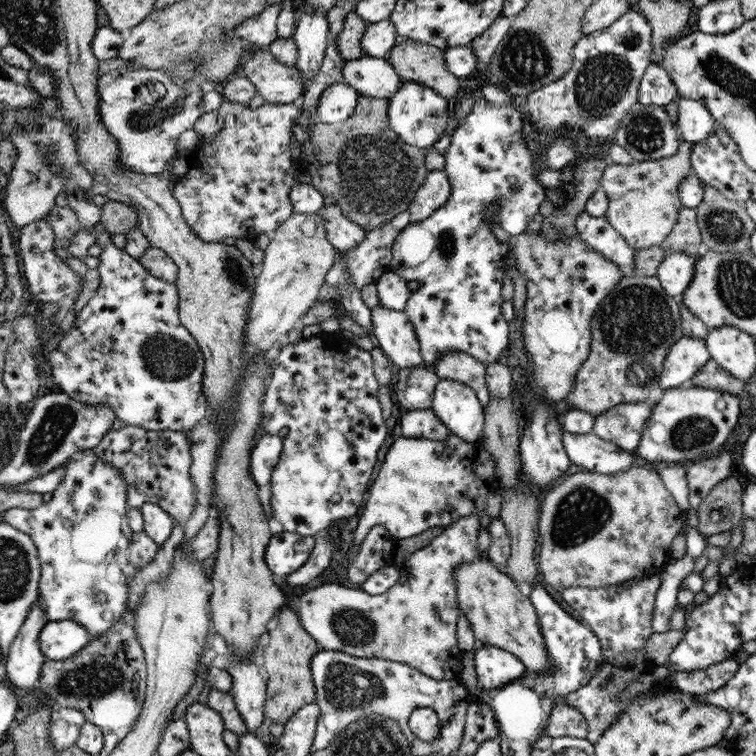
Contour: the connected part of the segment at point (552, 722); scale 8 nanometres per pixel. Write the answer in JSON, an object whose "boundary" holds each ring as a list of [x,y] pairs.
{"boundary":[[[556,705],[552,708],[550,717],[546,719],[545,733],[553,738],[587,738],[587,720],[573,706]]]}

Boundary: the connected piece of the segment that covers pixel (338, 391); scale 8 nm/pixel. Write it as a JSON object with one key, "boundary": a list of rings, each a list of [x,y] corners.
{"boundary":[[[324,331],[310,339],[302,338],[296,344],[289,343],[281,350],[278,359],[275,361],[276,365],[272,369],[271,382],[267,387],[269,392],[265,396],[264,424],[266,435],[276,435],[282,438],[284,452],[281,454],[281,461],[277,463],[277,467],[273,471],[272,489],[270,490],[272,495],[266,500],[269,513],[272,515],[272,520],[277,522],[277,527],[280,525],[282,530],[286,532],[313,537],[318,531],[329,527],[332,522],[354,516],[359,508],[363,506],[364,492],[369,489],[372,481],[370,478],[372,478],[374,466],[378,462],[376,456],[378,456],[378,451],[382,448],[382,442],[388,436],[388,426],[386,425],[386,419],[382,416],[381,404],[377,397],[380,386],[374,374],[371,351],[362,350],[353,341],[350,342],[348,338],[342,338],[342,336],[340,336],[340,343],[338,343],[332,333],[325,333]]]}

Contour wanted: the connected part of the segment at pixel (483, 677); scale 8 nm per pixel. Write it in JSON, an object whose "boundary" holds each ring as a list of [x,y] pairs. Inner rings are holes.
{"boundary":[[[479,645],[475,649],[474,665],[478,683],[485,690],[520,681],[527,674],[526,666],[517,656],[492,645]]]}

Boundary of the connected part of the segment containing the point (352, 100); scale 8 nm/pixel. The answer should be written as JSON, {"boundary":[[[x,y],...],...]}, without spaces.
{"boundary":[[[346,82],[332,84],[320,94],[316,121],[331,125],[344,122],[354,112],[359,95],[359,92]]]}

